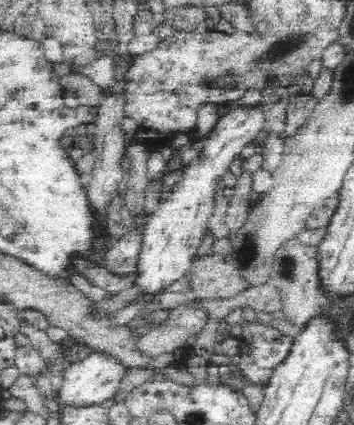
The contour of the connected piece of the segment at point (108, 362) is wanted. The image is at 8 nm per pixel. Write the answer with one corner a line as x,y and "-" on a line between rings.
92,353
87,358
71,363
63,373
64,380
55,400
60,409
84,409
94,405
107,405
116,395
120,381
124,379
126,367
118,363
114,357
107,354

